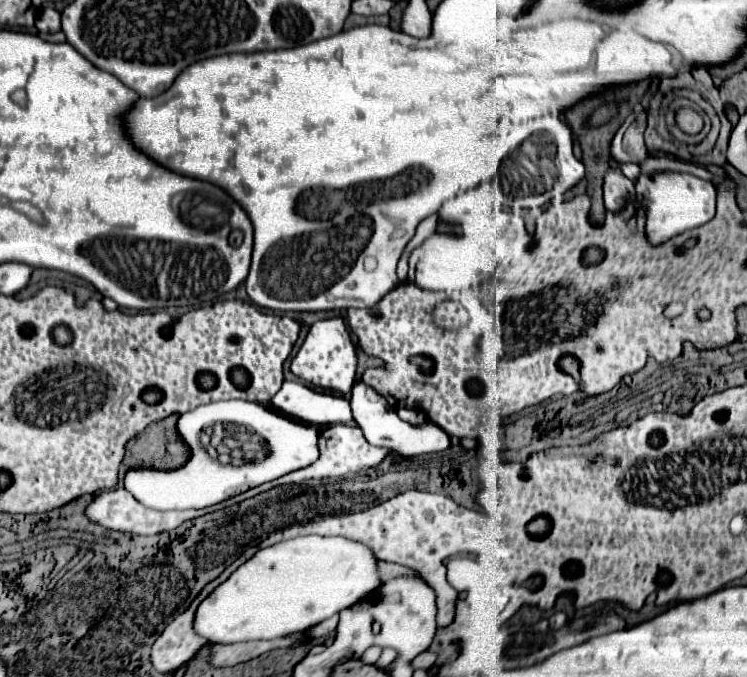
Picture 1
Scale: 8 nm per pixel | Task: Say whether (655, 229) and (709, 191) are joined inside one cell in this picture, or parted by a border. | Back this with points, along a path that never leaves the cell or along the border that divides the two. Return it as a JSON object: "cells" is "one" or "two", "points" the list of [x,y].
{"cells":"one","points":[[660,227]]}

